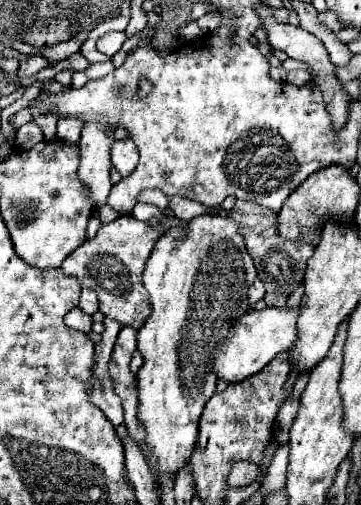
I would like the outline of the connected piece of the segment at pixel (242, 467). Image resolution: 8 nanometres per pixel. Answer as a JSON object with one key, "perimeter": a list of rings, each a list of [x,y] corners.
{"perimeter":[[[233,463],[231,465],[231,475],[227,479],[227,483],[231,487],[239,487],[239,485],[251,485],[255,483],[259,477],[259,467],[255,463]]]}

